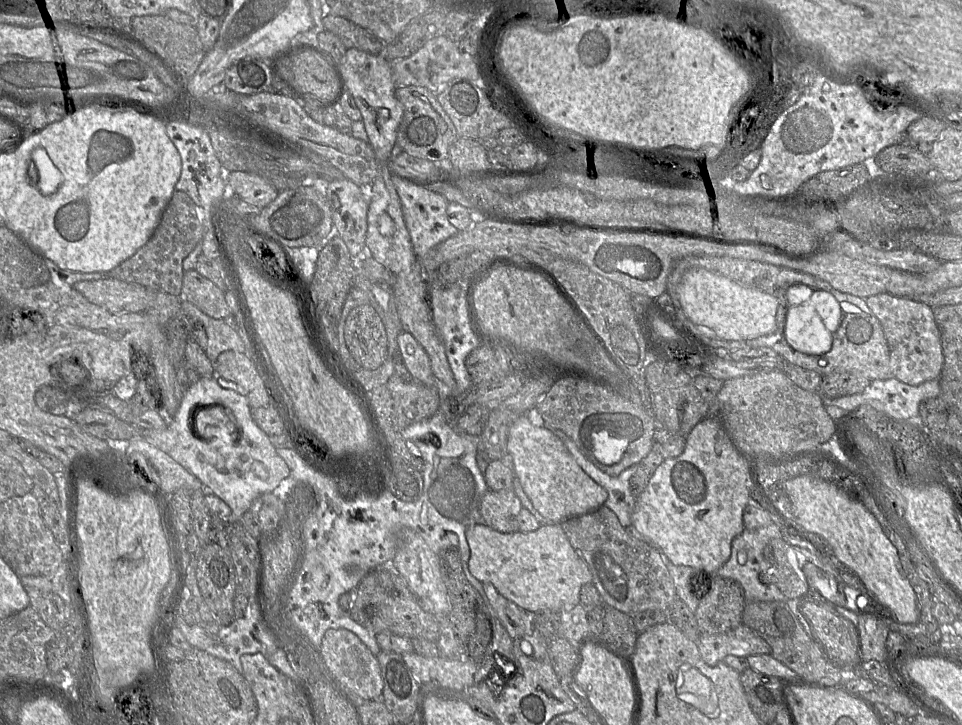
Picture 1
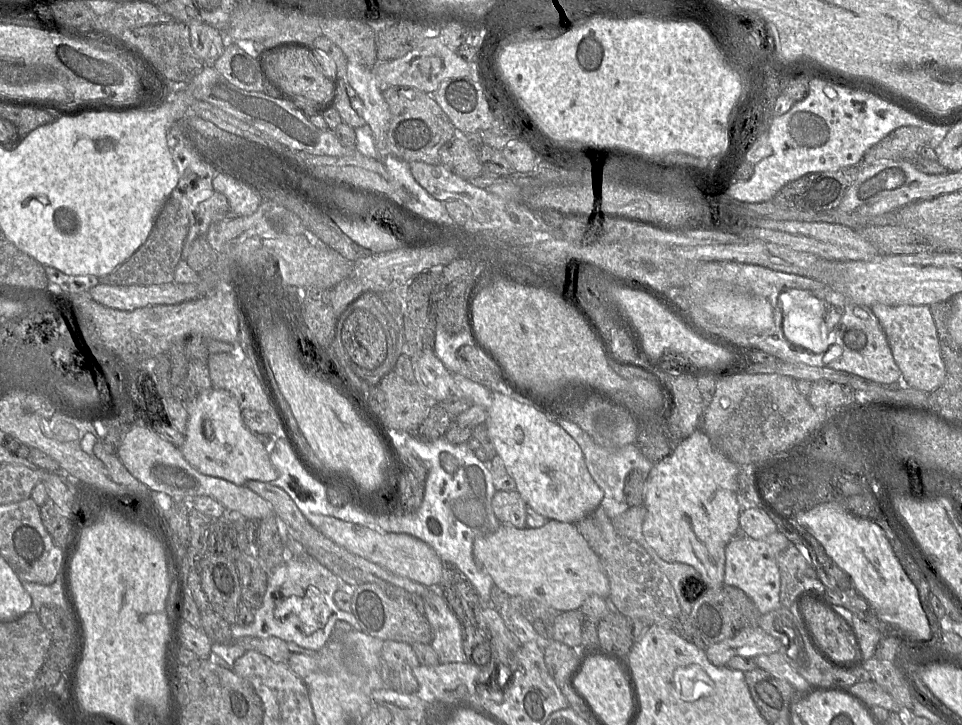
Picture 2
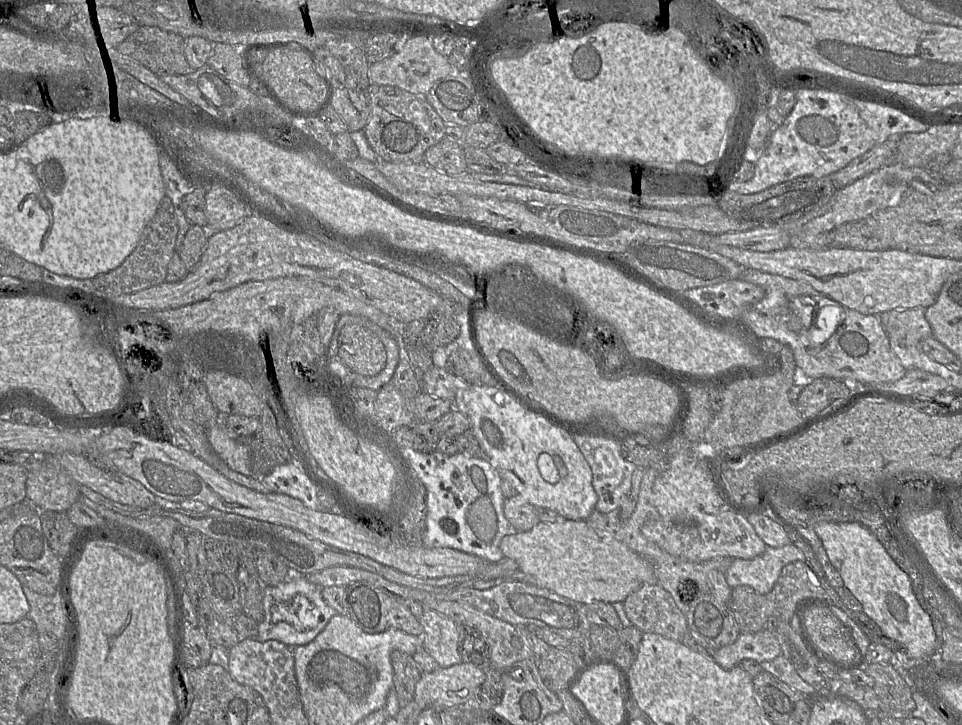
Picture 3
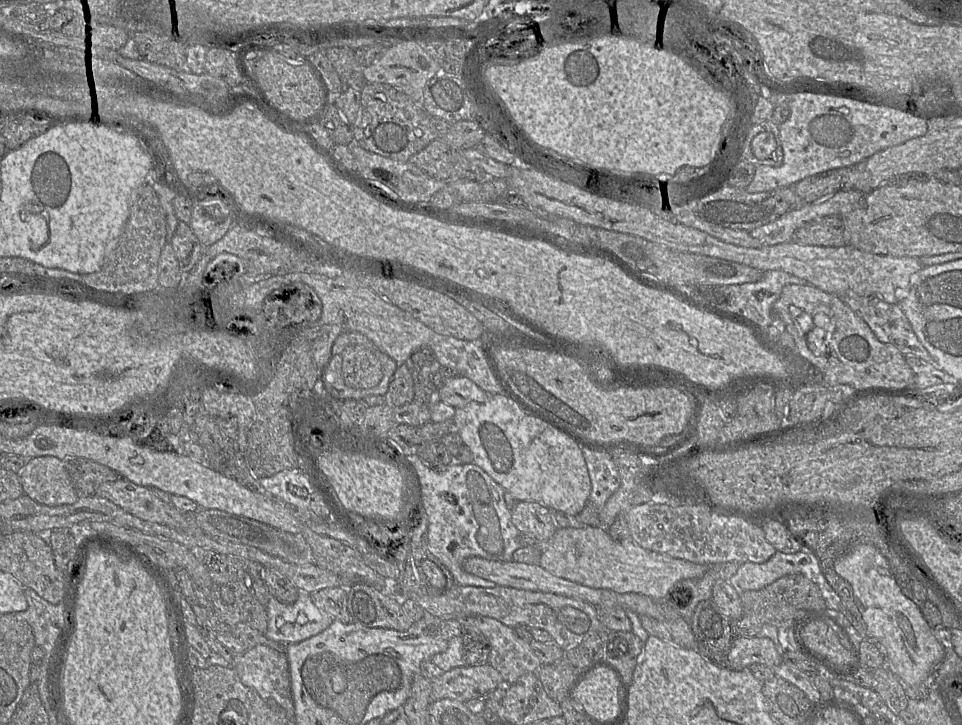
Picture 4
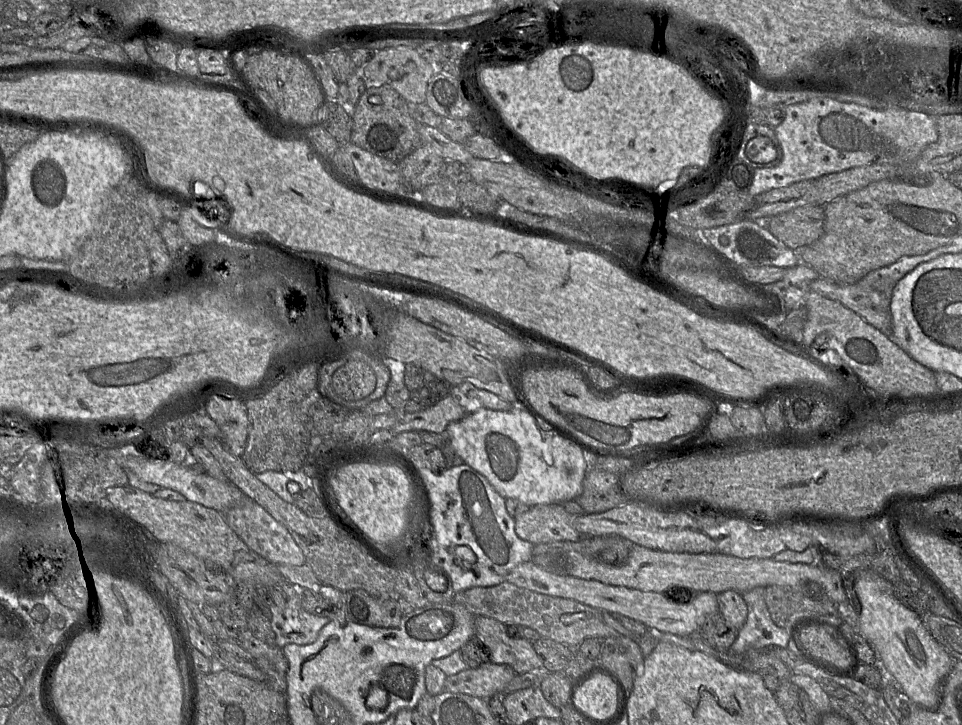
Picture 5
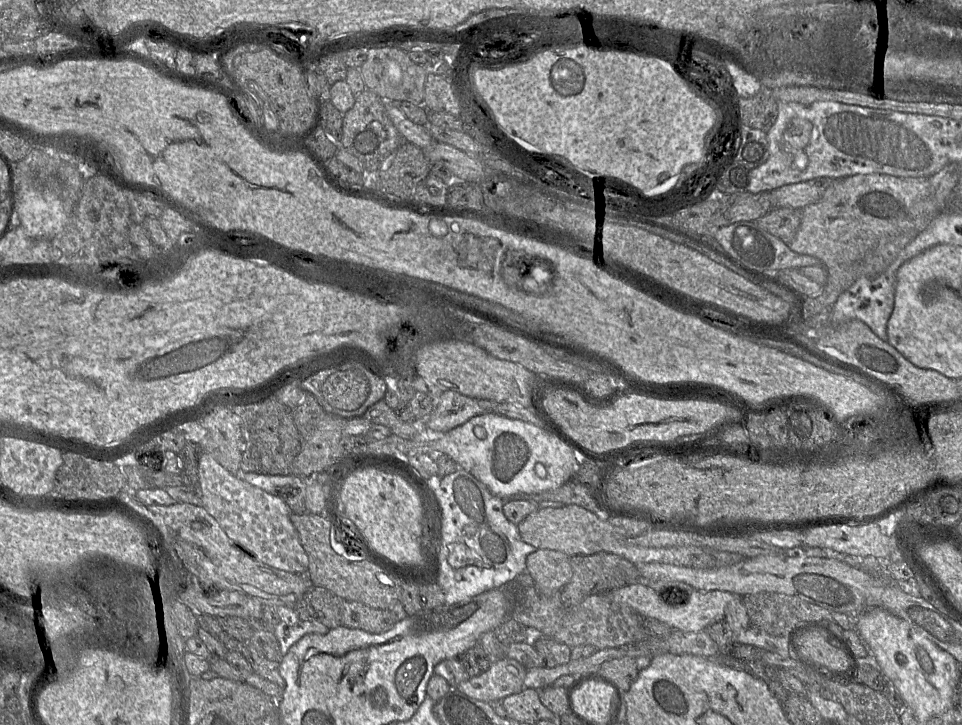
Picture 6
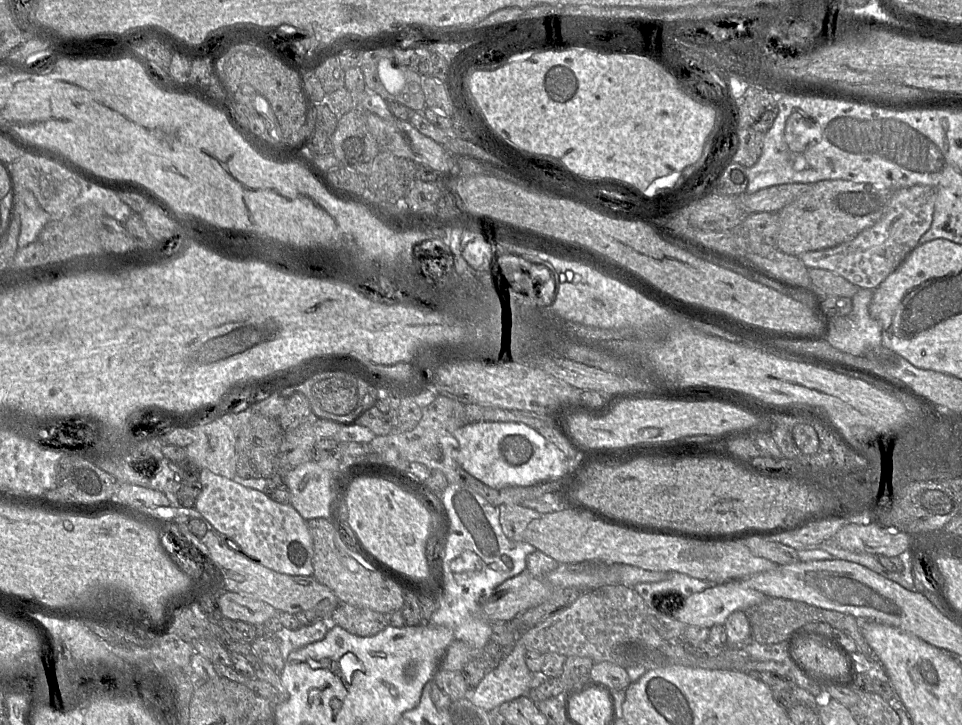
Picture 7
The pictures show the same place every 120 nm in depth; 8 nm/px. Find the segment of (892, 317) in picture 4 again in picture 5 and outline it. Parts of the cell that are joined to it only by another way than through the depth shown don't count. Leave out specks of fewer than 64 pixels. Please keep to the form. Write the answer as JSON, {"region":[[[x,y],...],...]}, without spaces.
{"region":[[[825,278],[810,283],[810,291],[838,301],[862,319],[891,337],[891,306],[885,295],[863,289],[859,284],[838,284]]]}

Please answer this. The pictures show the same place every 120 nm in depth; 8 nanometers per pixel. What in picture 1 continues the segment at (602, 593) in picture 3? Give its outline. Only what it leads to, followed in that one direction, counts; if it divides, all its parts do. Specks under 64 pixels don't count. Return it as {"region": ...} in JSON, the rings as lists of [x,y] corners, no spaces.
{"region":[[[481,523],[467,528],[469,571],[482,583],[492,583],[522,611],[563,612],[580,603],[580,589],[592,583],[588,565],[570,544],[561,524],[542,524],[532,532],[502,533]]]}

